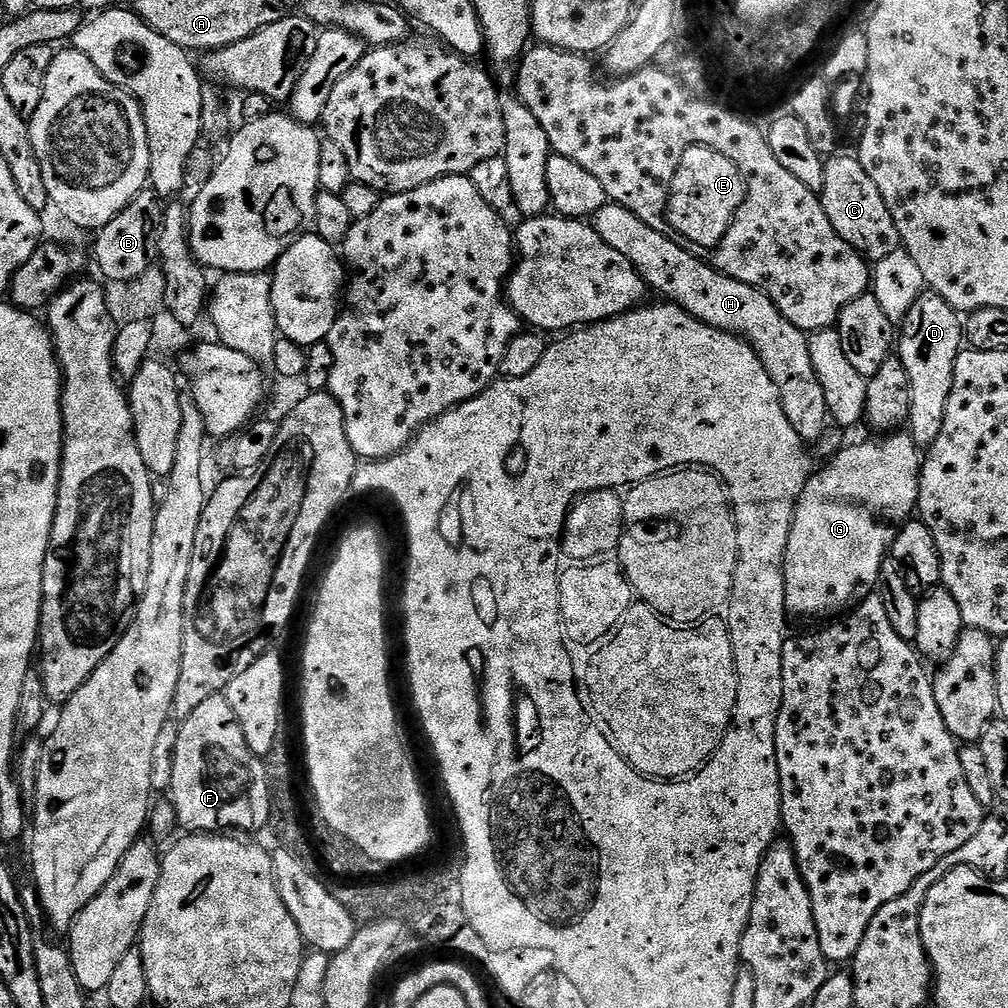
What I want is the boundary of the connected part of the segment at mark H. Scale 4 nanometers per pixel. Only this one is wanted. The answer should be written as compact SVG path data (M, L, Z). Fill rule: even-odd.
M604 204L602 210L595 214L594 227L606 246L614 246L618 254L630 258L651 291L653 288L661 292L665 301L676 304L703 324L746 341L758 354L762 366L766 366L766 374L770 374L774 386L778 386L782 410L786 410L790 426L794 426L806 442L823 439L830 428L830 413L822 382L811 362L809 337L798 330L798 326L786 322L769 296L754 286L746 286L746 282L738 282L711 268L706 260L694 258L694 254L682 250L678 242L670 242L670 238L666 238L666 234L658 234L658 230L650 230L642 218L617 204Z

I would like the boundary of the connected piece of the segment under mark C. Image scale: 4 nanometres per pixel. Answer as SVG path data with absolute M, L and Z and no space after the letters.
M837 154L825 159L822 190L818 195L826 210L826 218L830 218L830 226L834 226L837 234L854 246L865 260L877 262L901 247L898 226L894 226L890 210L886 210L886 201L855 155Z

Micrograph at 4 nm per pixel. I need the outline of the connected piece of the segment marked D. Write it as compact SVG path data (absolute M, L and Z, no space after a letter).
M925 291L910 307L898 328L898 359L910 378L912 405L906 421L917 448L927 450L942 434L946 402L954 386L954 366L962 351L962 320L936 292Z

